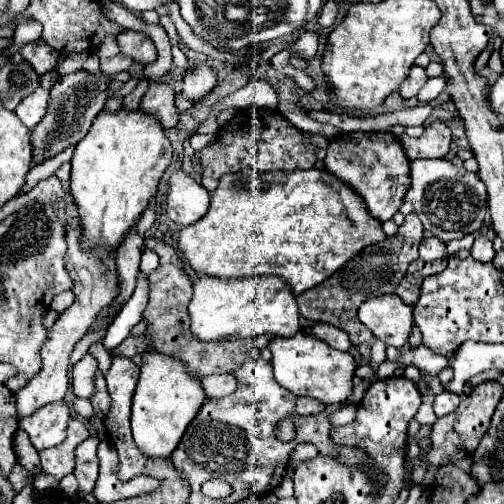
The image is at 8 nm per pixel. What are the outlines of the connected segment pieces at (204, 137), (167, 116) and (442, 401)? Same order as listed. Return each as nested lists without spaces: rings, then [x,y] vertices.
[[[194,134],[192,138],[190,138],[190,146],[194,148],[194,150],[202,150],[204,146],[208,146],[210,142],[214,142],[216,140],[216,136],[212,136],[212,134]]]
[[[150,82],[150,88],[142,98],[140,110],[146,110],[148,114],[158,116],[166,130],[176,126],[178,118],[180,118],[180,112],[174,104],[174,90],[172,90],[172,86],[164,84],[164,82]]]
[[[440,392],[436,398],[434,398],[434,412],[436,416],[446,416],[450,412],[454,412],[460,404],[460,396],[454,394],[454,392]]]

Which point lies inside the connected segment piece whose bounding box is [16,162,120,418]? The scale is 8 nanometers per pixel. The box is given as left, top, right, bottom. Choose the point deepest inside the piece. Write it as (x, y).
(95, 277)

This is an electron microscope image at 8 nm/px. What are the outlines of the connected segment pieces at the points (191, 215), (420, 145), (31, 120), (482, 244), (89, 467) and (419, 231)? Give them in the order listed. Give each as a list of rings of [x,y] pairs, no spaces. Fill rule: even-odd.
[[[176,170],[168,182],[166,212],[178,226],[190,226],[198,222],[210,206],[210,194],[194,178]]]
[[[436,120],[430,126],[426,126],[424,134],[420,138],[410,138],[408,134],[400,136],[404,152],[410,160],[416,158],[446,158],[452,142],[452,132],[450,128]]]
[[[38,86],[30,96],[26,96],[18,108],[16,108],[16,114],[18,118],[32,130],[46,114],[46,106],[48,106],[48,96],[50,92],[44,90],[42,86]]]
[[[480,236],[474,240],[474,246],[470,250],[470,256],[474,260],[480,260],[480,262],[492,262],[494,258],[494,248],[492,248],[492,240],[486,238],[486,236]]]
[[[90,436],[76,448],[76,470],[74,476],[78,478],[78,494],[92,492],[94,482],[98,478],[98,444],[102,440],[98,436]]]
[[[412,212],[406,216],[406,222],[400,226],[396,236],[364,248],[358,256],[354,256],[342,270],[338,270],[326,282],[296,296],[300,314],[306,320],[332,324],[332,326],[344,330],[350,336],[350,342],[354,346],[370,342],[372,332],[358,320],[356,312],[358,312],[360,304],[372,296],[394,294],[394,290],[400,284],[400,280],[404,278],[410,262],[414,262],[418,258],[418,246],[420,246],[422,238],[424,238],[424,226],[420,226],[420,218],[416,218],[416,214]]]

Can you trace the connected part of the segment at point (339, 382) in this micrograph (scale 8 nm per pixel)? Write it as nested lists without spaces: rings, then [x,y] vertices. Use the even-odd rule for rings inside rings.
[[[304,332],[294,334],[292,338],[274,338],[270,342],[274,378],[280,386],[290,390],[294,396],[308,396],[322,404],[344,404],[352,394],[352,380],[356,362],[352,354],[340,352],[324,344],[314,336],[306,336]]]

